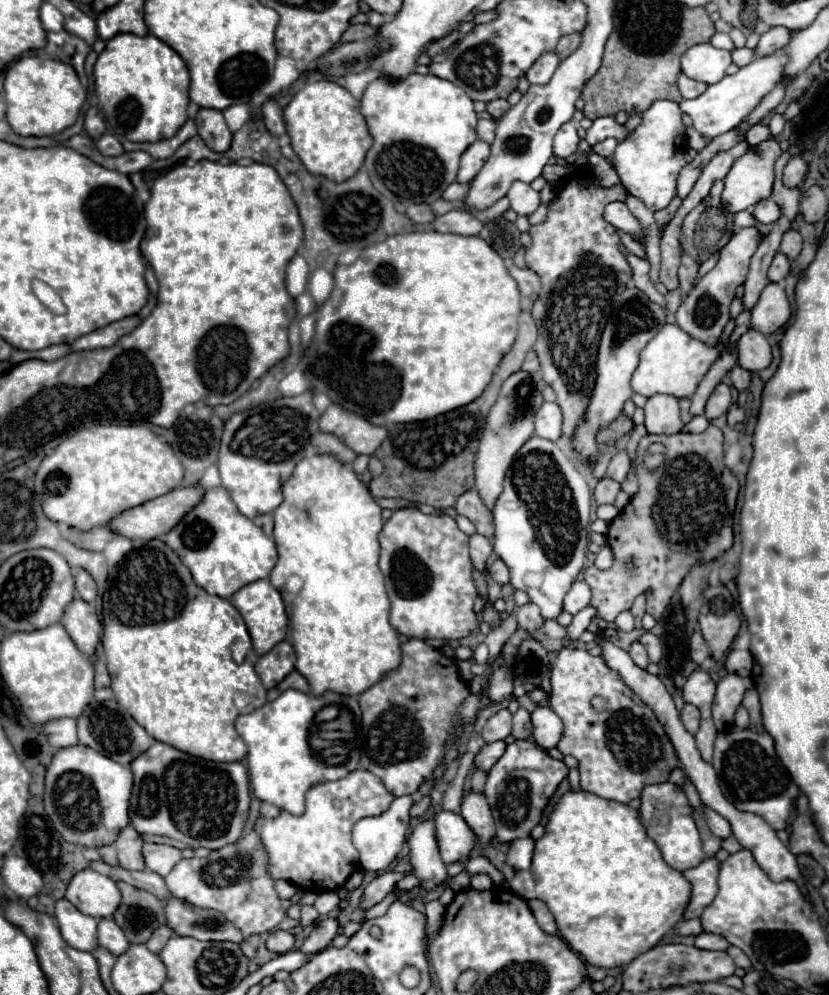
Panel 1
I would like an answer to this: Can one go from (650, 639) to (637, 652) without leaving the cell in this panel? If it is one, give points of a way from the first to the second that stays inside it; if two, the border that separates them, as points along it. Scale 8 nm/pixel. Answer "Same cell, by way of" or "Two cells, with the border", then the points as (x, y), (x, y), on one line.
Two cells, with the border (639, 641), (646, 648), (650, 663)

